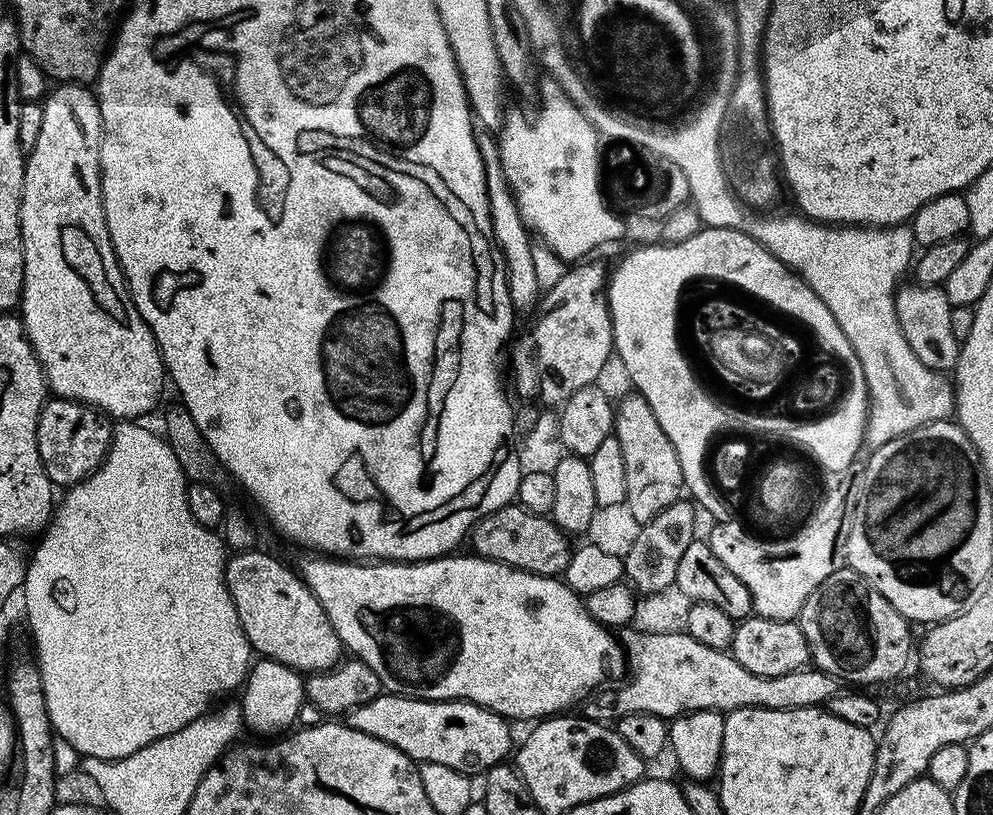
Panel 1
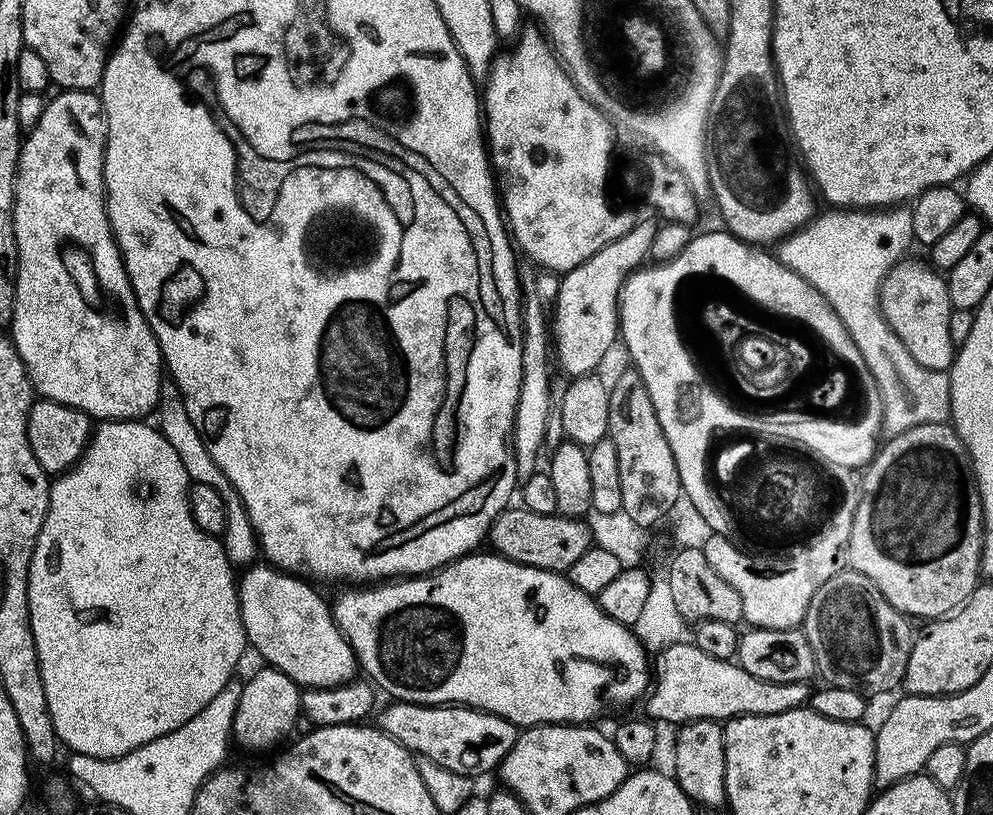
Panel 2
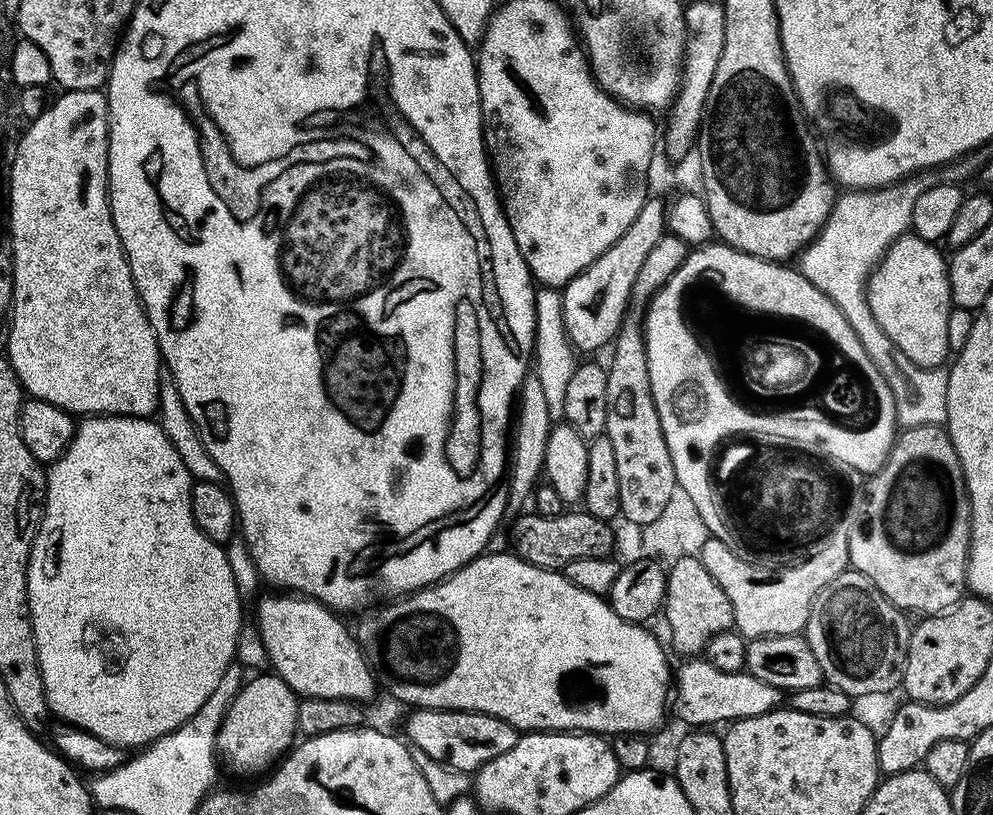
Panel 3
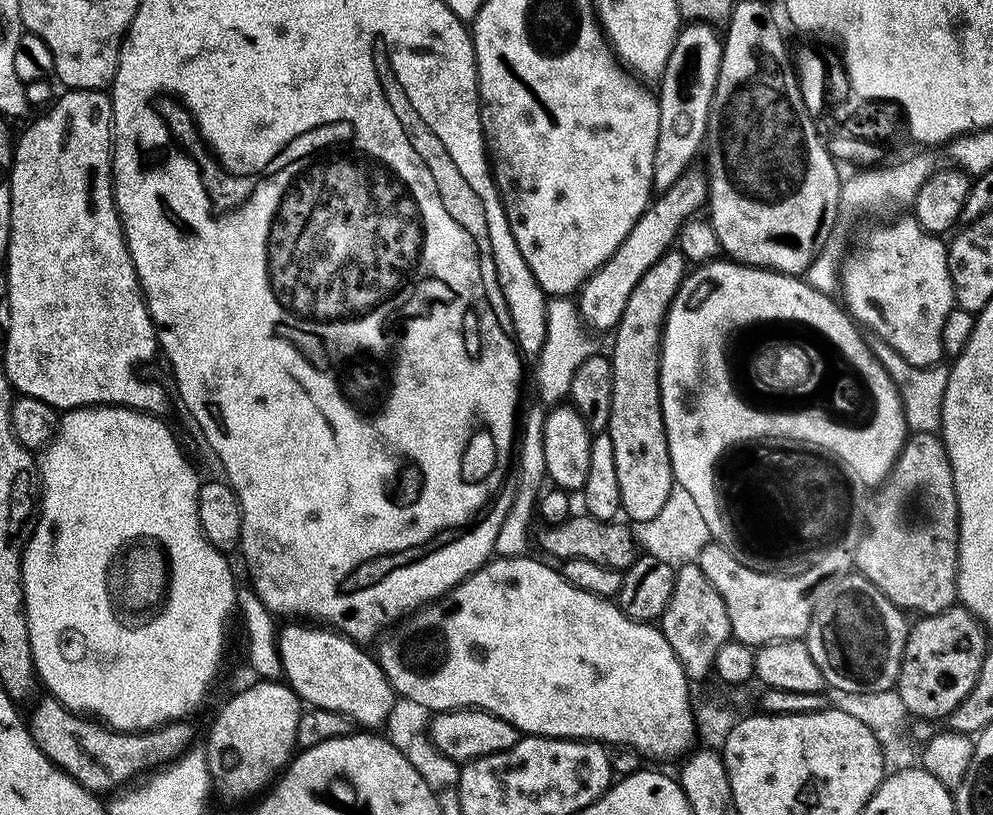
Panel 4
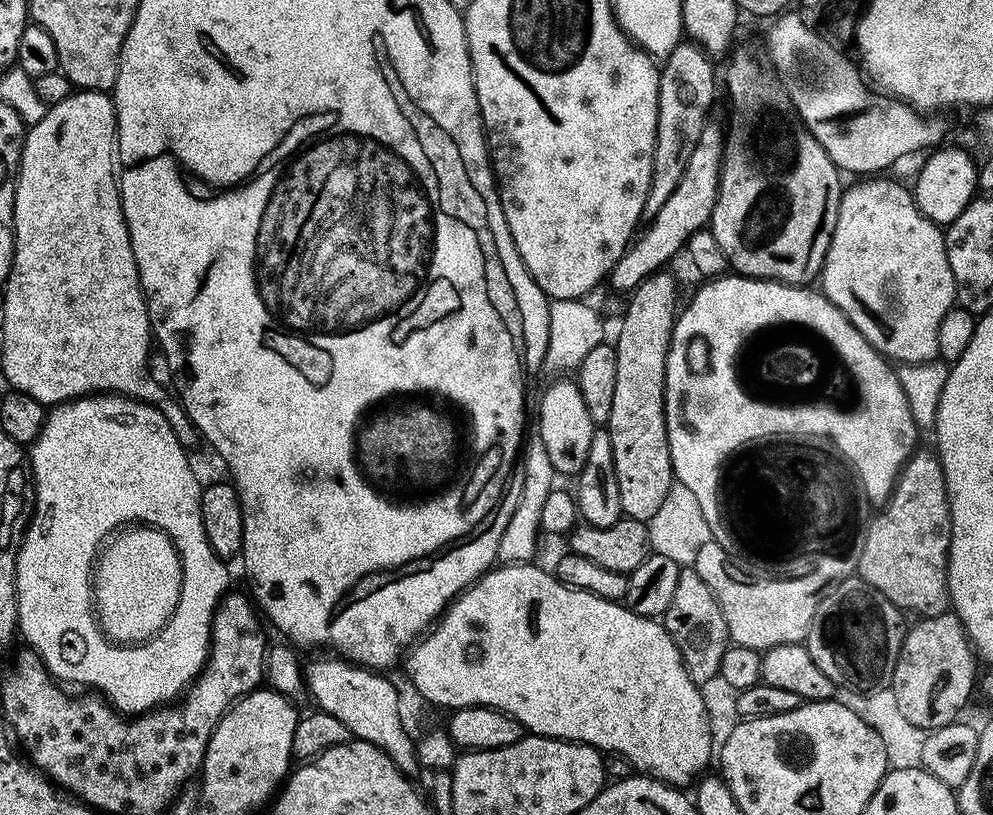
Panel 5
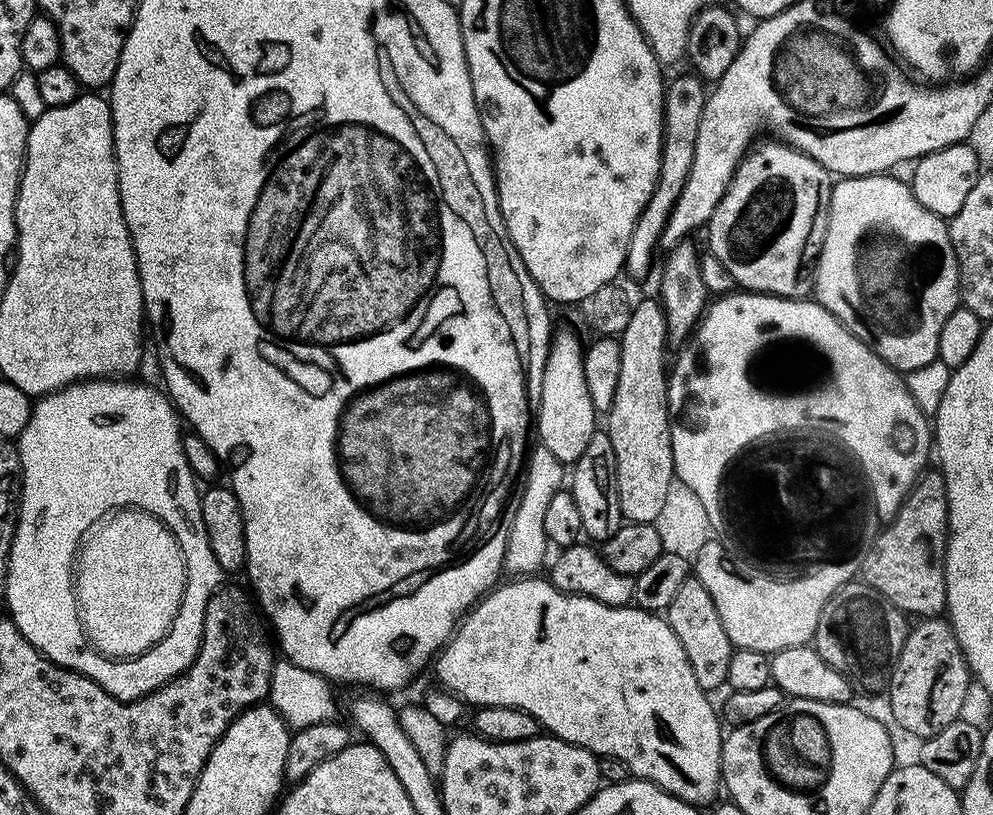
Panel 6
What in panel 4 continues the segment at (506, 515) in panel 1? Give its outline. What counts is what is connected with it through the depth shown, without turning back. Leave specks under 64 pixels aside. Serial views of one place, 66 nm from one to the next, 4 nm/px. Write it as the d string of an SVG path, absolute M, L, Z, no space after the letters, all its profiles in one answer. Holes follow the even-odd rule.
M573 514L560 524L541 527L540 548L545 552L545 557L553 556L548 558L556 562L585 560L598 562L598 566L626 570L638 559L638 543L633 529L628 529L627 523L620 523L599 520L587 514Z

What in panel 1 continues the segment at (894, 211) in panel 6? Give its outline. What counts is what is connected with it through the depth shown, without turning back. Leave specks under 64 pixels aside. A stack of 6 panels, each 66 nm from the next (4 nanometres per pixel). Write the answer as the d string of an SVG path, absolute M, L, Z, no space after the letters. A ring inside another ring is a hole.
M915 282L906 284L897 287L896 313L902 334L906 334L906 342L910 342L910 350L914 350L914 354L918 354L918 358L922 358L922 362L935 372L947 373L955 369L960 357L961 341L954 338L954 330L950 326L953 307L943 287L935 288Z

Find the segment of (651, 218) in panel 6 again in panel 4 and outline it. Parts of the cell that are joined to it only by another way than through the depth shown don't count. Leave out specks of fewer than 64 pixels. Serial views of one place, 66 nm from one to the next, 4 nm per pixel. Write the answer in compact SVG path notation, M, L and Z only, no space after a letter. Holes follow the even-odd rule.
M688 22L681 27L676 36L674 50L670 50L670 58L664 67L664 75L659 77L658 99L658 146L654 146L654 178L652 187L657 193L670 190L678 178L693 167L692 159L701 155L704 146L704 135L708 133L708 115L714 98L714 86L718 82L718 70L722 66L722 50L724 41L721 33L711 24Z

